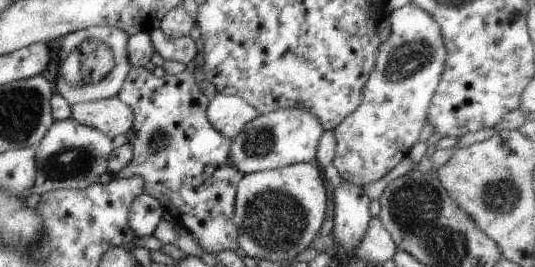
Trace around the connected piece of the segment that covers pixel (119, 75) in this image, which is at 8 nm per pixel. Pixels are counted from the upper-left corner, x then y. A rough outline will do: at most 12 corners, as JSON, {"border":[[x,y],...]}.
{"border":[[110,26],[65,35],[57,92],[70,105],[117,96],[129,37]]}

